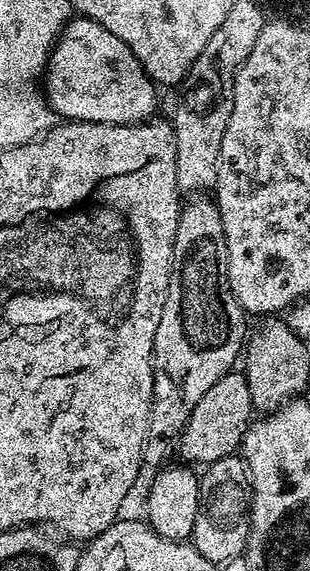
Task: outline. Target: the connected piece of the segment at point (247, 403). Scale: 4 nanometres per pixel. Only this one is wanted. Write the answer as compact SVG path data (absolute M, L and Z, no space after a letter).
M230 371L223 375L223 379L219 379L219 383L215 383L199 403L195 403L195 411L191 411L179 438L180 460L208 467L213 461L236 454L254 417L253 400L244 372Z

